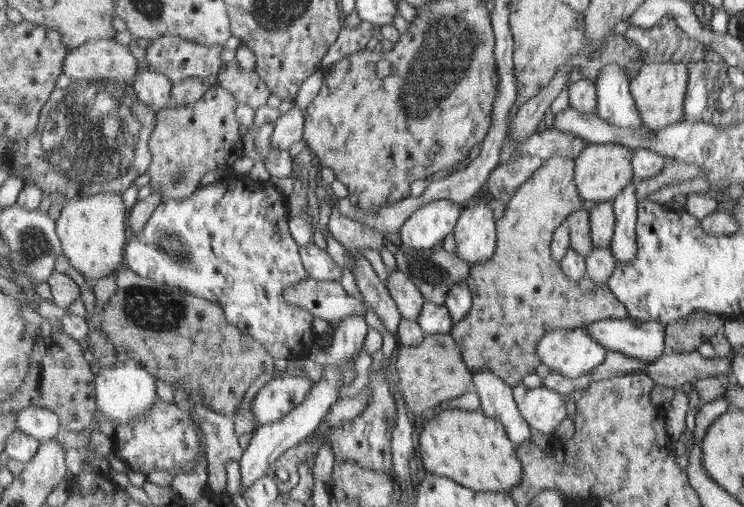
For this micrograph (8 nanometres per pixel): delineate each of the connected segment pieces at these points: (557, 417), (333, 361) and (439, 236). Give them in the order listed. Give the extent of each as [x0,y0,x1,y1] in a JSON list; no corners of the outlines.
[[512,383,567,435],[309,316,369,385],[400,200,465,249]]

